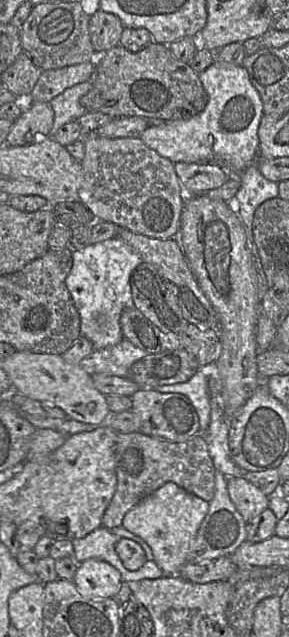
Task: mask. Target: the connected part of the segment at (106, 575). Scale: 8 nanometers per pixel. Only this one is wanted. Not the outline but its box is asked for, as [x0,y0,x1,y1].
[72,558,122,599]

